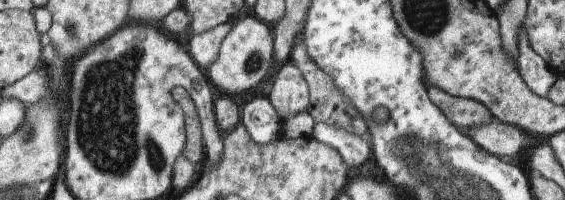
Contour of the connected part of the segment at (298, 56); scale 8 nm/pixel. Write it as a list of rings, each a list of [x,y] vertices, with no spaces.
[[[303,37],[297,39],[292,52],[291,61],[302,71],[306,79],[310,93],[309,112],[316,124],[329,124],[339,126],[356,136],[366,137],[368,134],[367,124],[363,116],[350,104],[350,101],[338,90],[334,81],[327,75],[311,58],[306,50]]]

